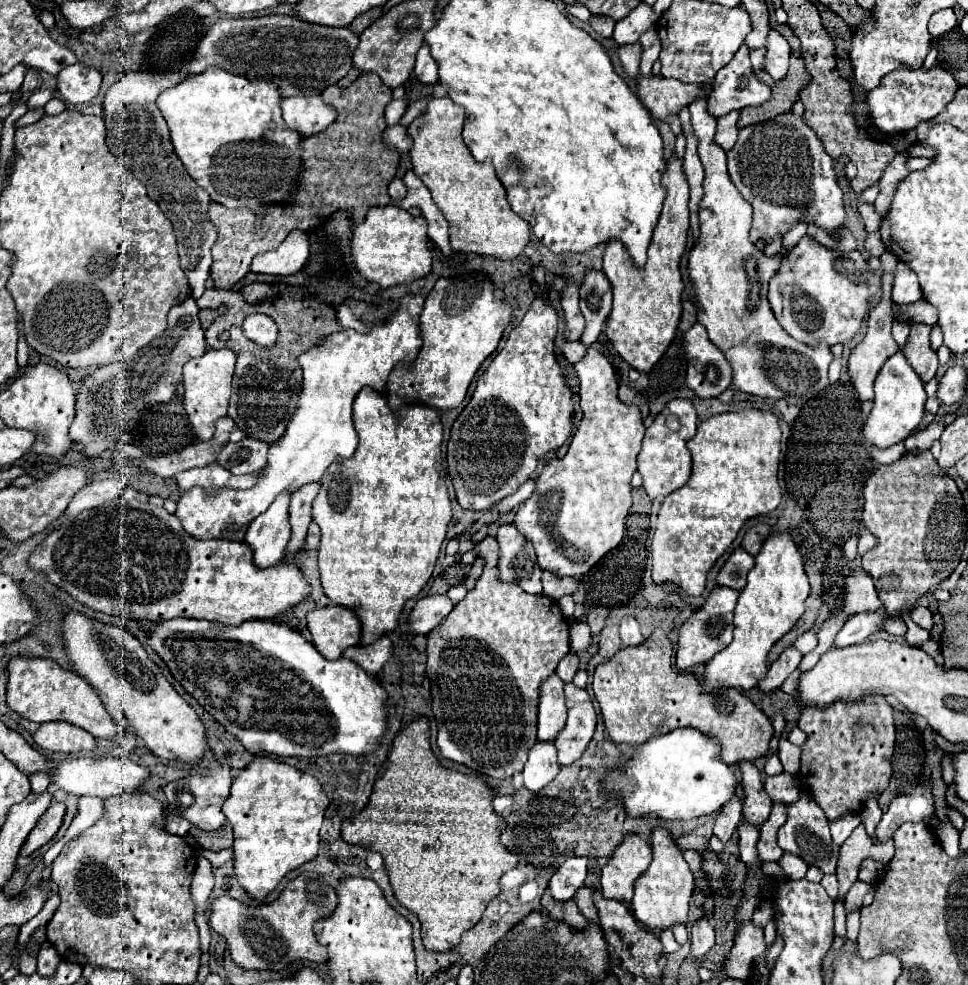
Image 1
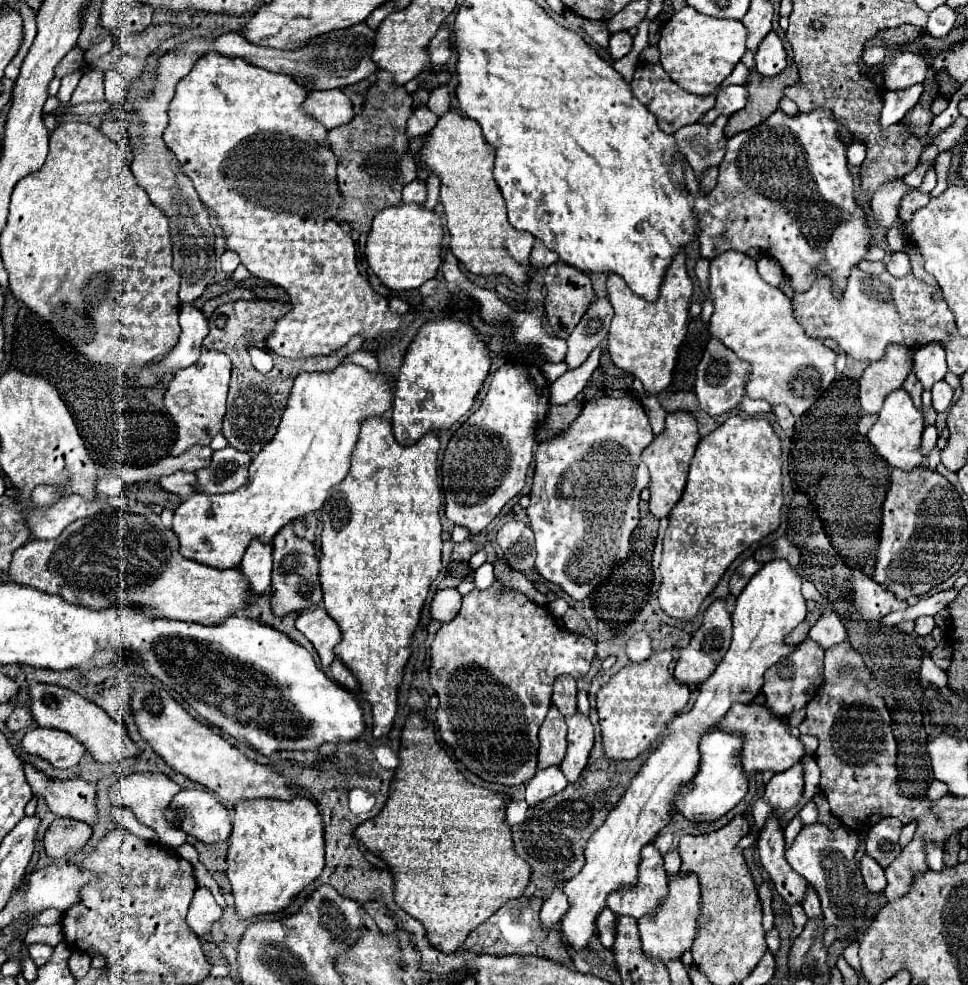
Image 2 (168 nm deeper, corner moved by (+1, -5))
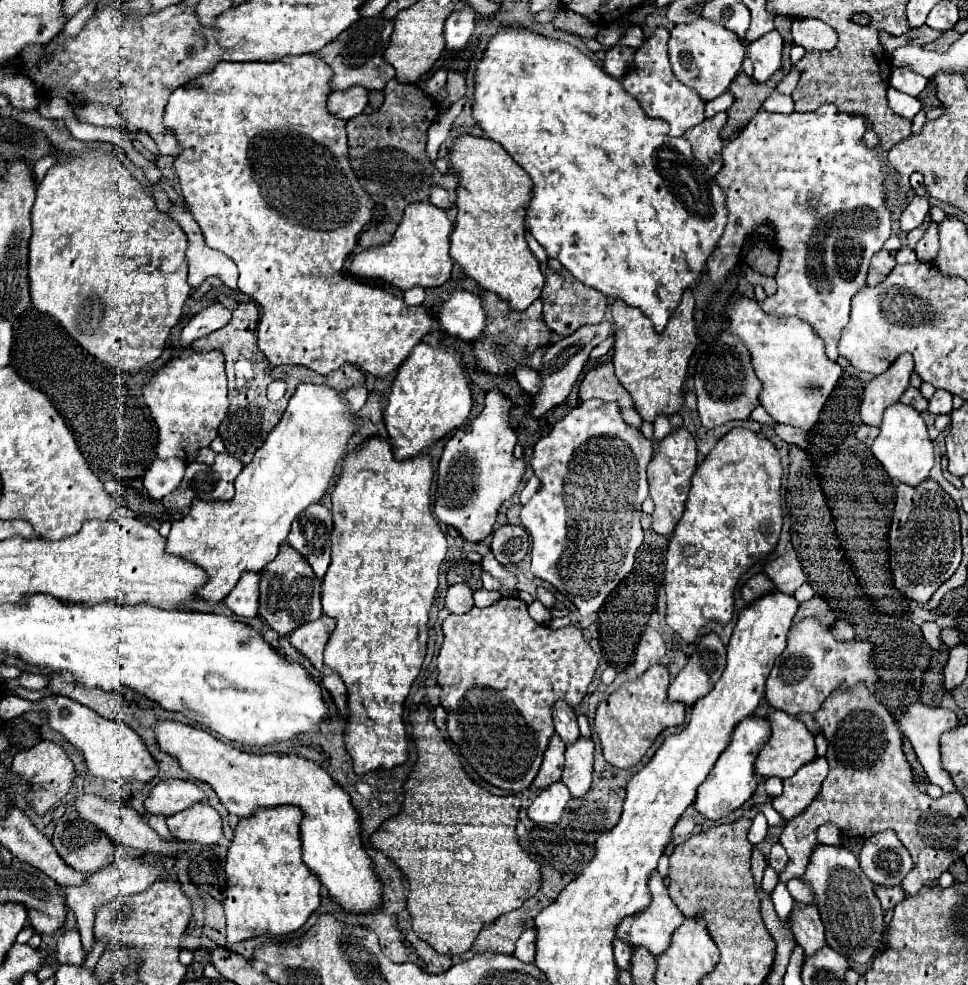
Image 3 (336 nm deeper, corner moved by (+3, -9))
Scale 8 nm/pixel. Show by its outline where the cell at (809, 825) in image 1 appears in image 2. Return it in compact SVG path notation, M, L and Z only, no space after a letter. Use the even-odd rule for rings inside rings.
M811 824L799 832L793 846L785 852L791 868L801 874L809 882L809 886L815 888L821 900L825 926L833 926L837 930L837 938L849 938L857 930L863 930L867 922L867 888L855 862L859 842L859 836L845 826L830 830L823 824Z

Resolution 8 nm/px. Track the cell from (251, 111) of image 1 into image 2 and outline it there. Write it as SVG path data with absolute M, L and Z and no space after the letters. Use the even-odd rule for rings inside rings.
M209 50L207 54L203 54L193 70L177 84L177 92L175 98L169 104L169 124L163 132L165 144L167 148L175 154L177 162L179 162L179 170L191 178L201 202L205 204L205 208L209 208L213 212L213 216L217 218L217 224L221 228L221 236L225 238L223 250L233 250L239 254L241 264L251 272L253 278L271 282L279 288L283 288L289 294L291 300L291 310L285 312L277 322L273 332L265 338L265 344L271 352L285 356L285 358L309 358L309 356L329 356L333 352L337 352L339 348L343 348L353 336L363 336L367 342L377 340L377 338L387 338L391 334L395 334L401 324L403 318L399 314L393 314L389 310L389 300L381 294L377 294L371 284L359 274L357 270L357 260L355 260L355 242L351 238L351 234L345 234L341 228L341 220L337 220L339 214L339 206L343 202L341 192L337 188L337 164L339 158L333 154L333 150L329 150L329 140L327 140L327 128L323 128L317 120L313 120L301 106L307 100L309 90L305 90L305 86L297 84L297 80L291 74L283 74L283 72L269 72L265 68L257 68L253 64L249 64L243 58L229 58L219 54L217 50Z

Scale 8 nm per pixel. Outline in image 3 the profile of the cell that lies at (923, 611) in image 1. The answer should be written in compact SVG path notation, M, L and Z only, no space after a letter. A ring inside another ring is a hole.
M925 622L925 624L921 626L921 632L923 632L927 644L929 644L933 650L939 650L939 648L943 646L943 644L941 644L941 636L939 636L941 628L939 628L935 622Z

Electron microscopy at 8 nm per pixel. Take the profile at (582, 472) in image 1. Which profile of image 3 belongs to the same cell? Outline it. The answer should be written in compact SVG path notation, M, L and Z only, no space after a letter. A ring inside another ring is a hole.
M591 400L583 402L561 418L553 430L539 438L533 448L531 466L541 482L537 494L521 506L521 524L533 538L531 574L553 584L565 594L577 610L587 616L597 612L611 590L633 570L635 554L643 544L643 530L639 524L641 502L649 494L645 468L653 456L651 442L623 422L619 404Z

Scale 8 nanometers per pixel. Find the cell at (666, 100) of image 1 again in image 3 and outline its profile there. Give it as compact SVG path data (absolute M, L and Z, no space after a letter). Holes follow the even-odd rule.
M657 28L655 34L635 52L635 60L631 70L623 78L623 88L639 100L641 108L651 118L661 118L669 124L671 136L683 136L691 126L697 126L705 120L705 102L695 94L695 90L683 86L675 76L671 74L671 66L667 60L667 40L669 30Z

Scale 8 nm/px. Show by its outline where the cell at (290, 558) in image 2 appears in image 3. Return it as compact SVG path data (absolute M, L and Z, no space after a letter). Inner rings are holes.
M283 544L275 560L261 570L259 590L259 616L265 620L267 626L271 626L271 630L279 634L289 634L297 626L321 616L321 582L315 578L309 562L303 560L301 554L289 544Z

